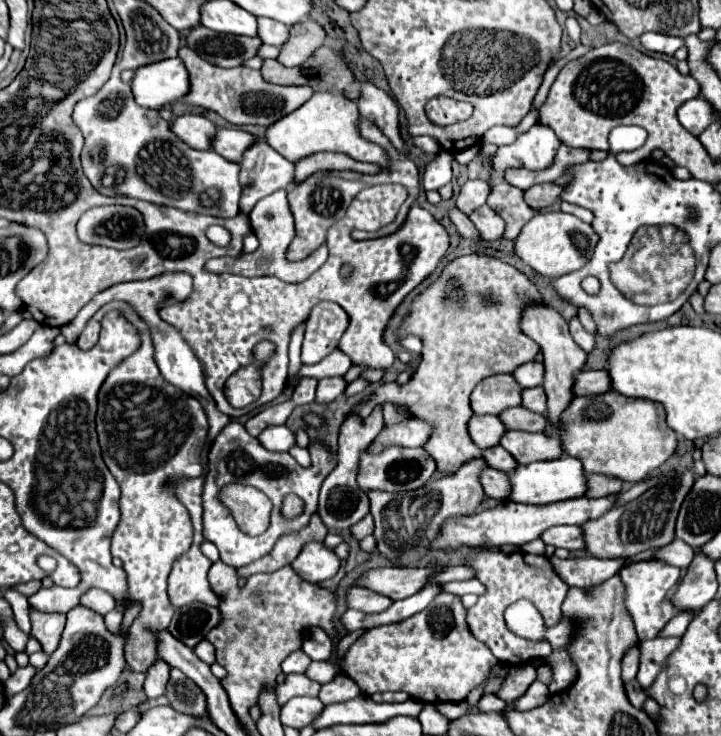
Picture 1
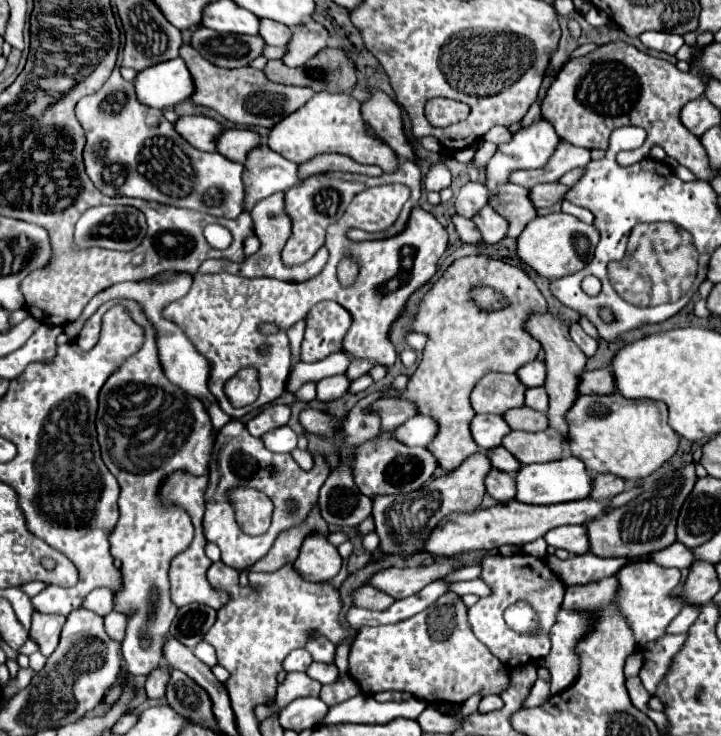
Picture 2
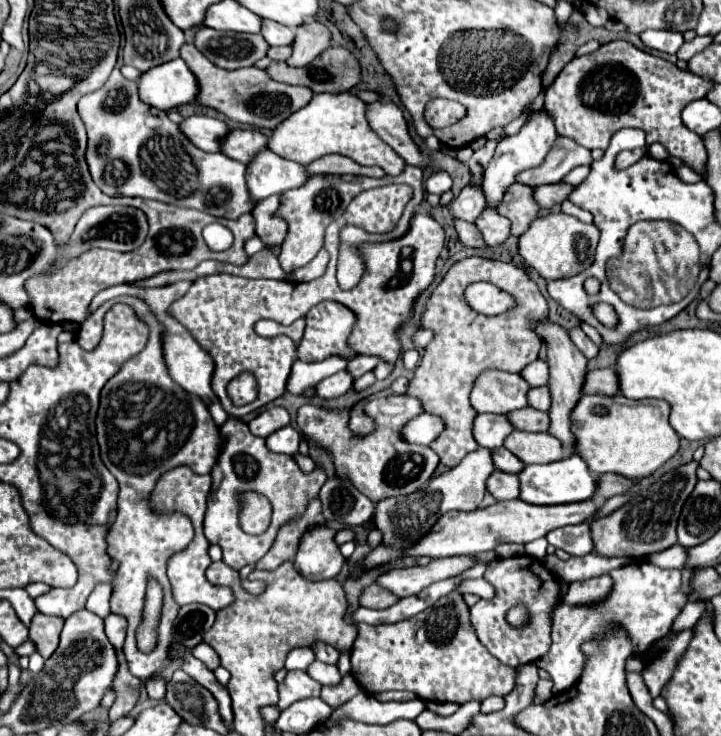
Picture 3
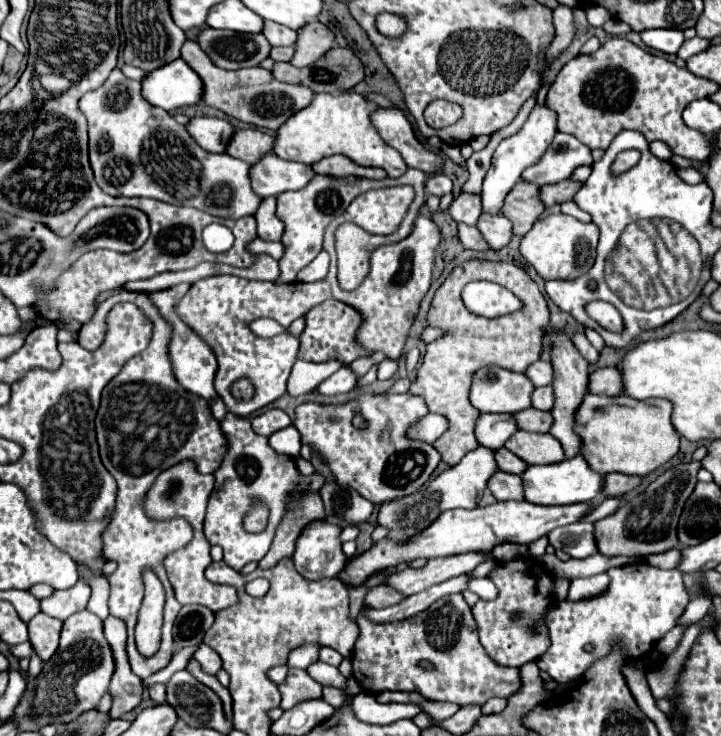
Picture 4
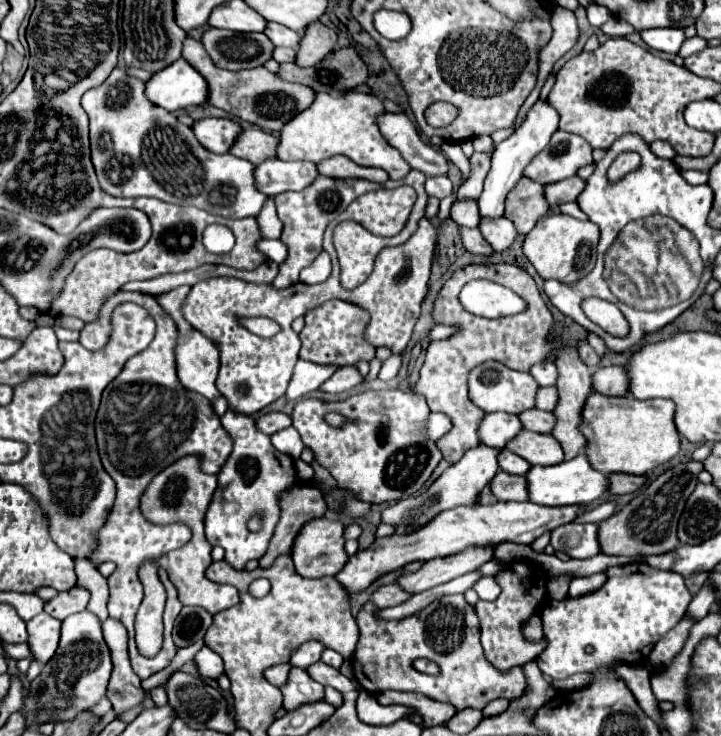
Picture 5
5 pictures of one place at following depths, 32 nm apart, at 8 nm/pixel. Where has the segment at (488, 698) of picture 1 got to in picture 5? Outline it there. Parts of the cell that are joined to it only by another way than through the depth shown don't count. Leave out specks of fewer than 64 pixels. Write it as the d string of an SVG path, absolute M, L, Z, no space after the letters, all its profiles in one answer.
M498 698L498 700L488 702L488 706L484 706L482 714L484 714L484 716L496 716L496 714L502 714L506 708L508 708L508 700Z

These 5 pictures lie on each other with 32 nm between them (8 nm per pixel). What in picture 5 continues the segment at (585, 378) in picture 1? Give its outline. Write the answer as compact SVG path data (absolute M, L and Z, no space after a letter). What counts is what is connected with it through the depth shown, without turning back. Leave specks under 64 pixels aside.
M608 366L598 368L594 372L594 392L606 396L624 396L628 394L628 378L624 376L626 370L622 366Z

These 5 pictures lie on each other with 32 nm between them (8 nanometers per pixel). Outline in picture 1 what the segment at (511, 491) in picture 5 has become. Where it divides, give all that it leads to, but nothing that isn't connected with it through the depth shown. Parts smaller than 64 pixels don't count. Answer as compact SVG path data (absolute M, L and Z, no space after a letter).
M486 466L480 472L480 484L484 488L484 494L490 496L490 498L504 500L506 494L508 494L508 478L506 478L506 474L500 472L500 470L494 470L490 466Z

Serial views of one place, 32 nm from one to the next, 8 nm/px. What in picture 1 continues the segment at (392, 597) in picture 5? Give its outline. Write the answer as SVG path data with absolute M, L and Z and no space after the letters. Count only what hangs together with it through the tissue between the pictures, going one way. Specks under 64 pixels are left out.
M352 586L346 592L346 604L348 604L348 608L354 608L354 610L360 610L366 614L374 614L374 612L384 612L392 604L392 600L386 596L374 594L366 588Z

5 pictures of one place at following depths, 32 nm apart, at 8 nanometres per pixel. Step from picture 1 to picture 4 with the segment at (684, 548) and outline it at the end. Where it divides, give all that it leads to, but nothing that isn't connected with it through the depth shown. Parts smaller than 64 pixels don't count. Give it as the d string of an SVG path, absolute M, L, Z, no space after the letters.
M672 548L672 550L666 550L662 554L648 556L646 560L654 566L660 566L660 568L676 568L678 562L682 562L682 552L680 552L680 548Z

